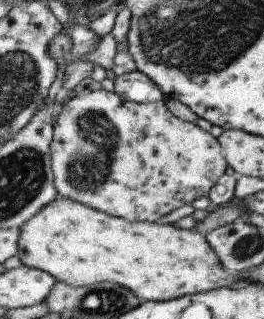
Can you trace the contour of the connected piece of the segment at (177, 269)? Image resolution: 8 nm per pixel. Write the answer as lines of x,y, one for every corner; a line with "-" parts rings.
61,195
26,221
19,241
17,257
23,266
50,273
57,282
65,282
70,286
113,281
136,293
142,301
177,299
189,293
235,287
234,283
242,280
240,273
231,272
222,266
216,251
201,232
183,230
173,224
130,222

